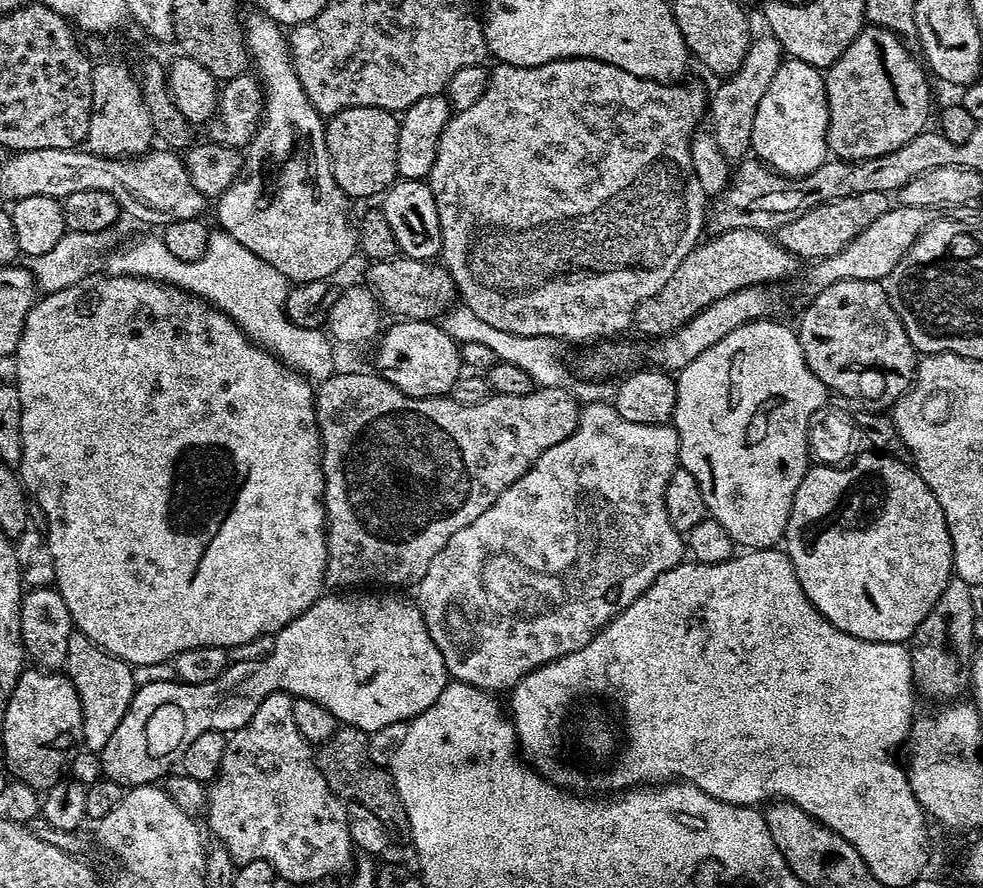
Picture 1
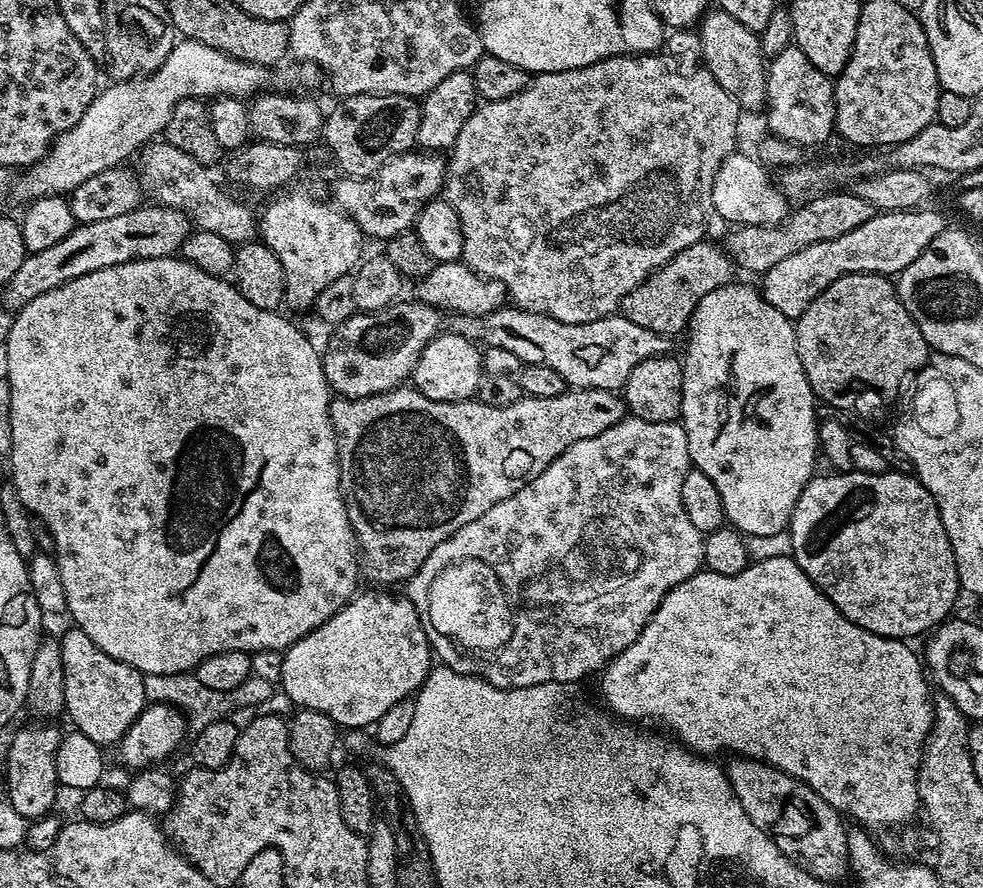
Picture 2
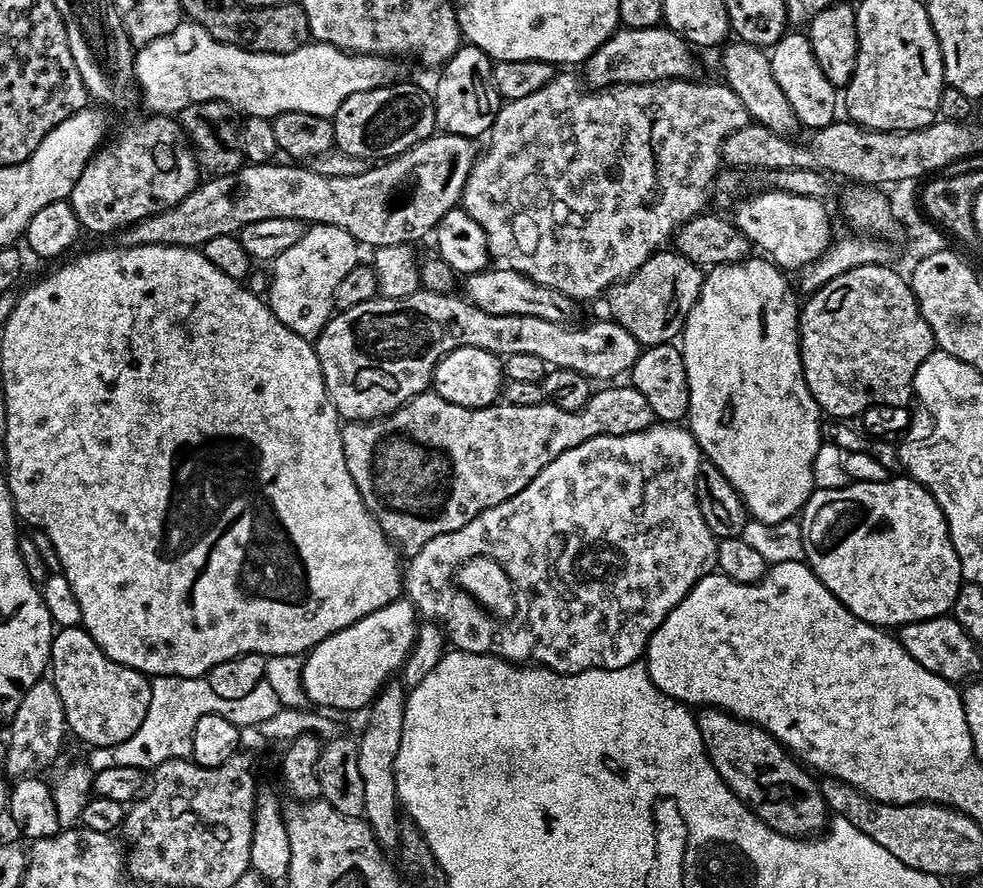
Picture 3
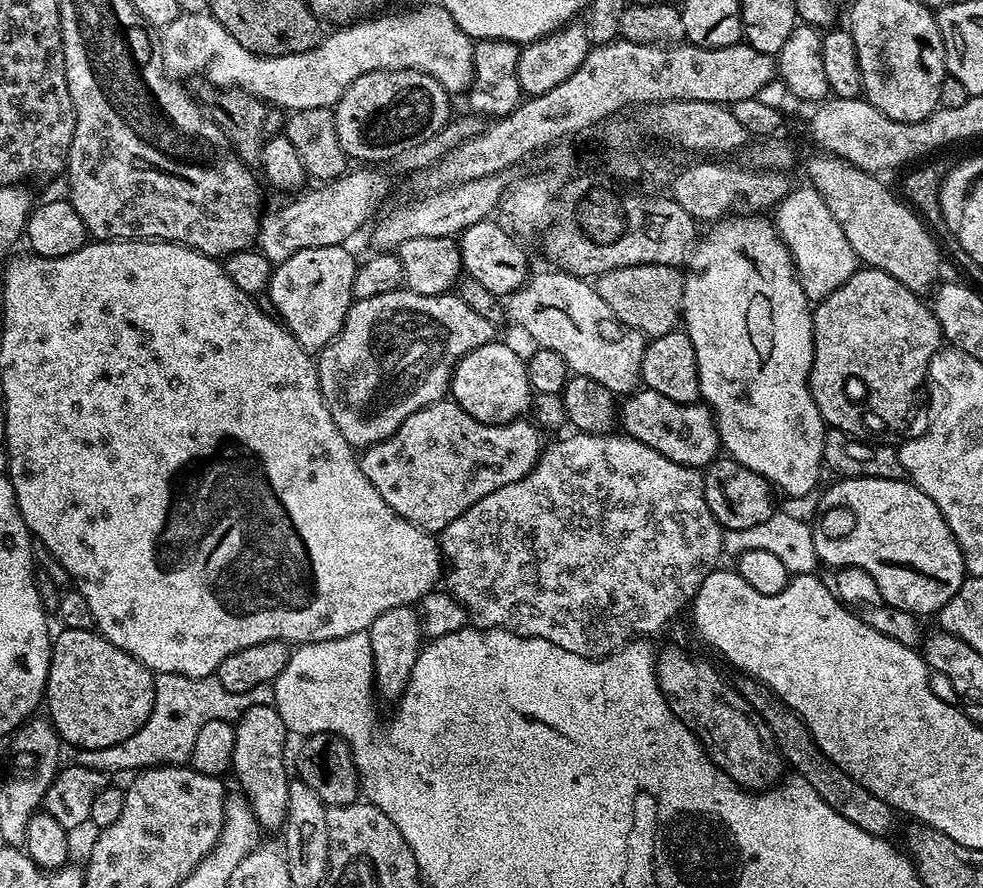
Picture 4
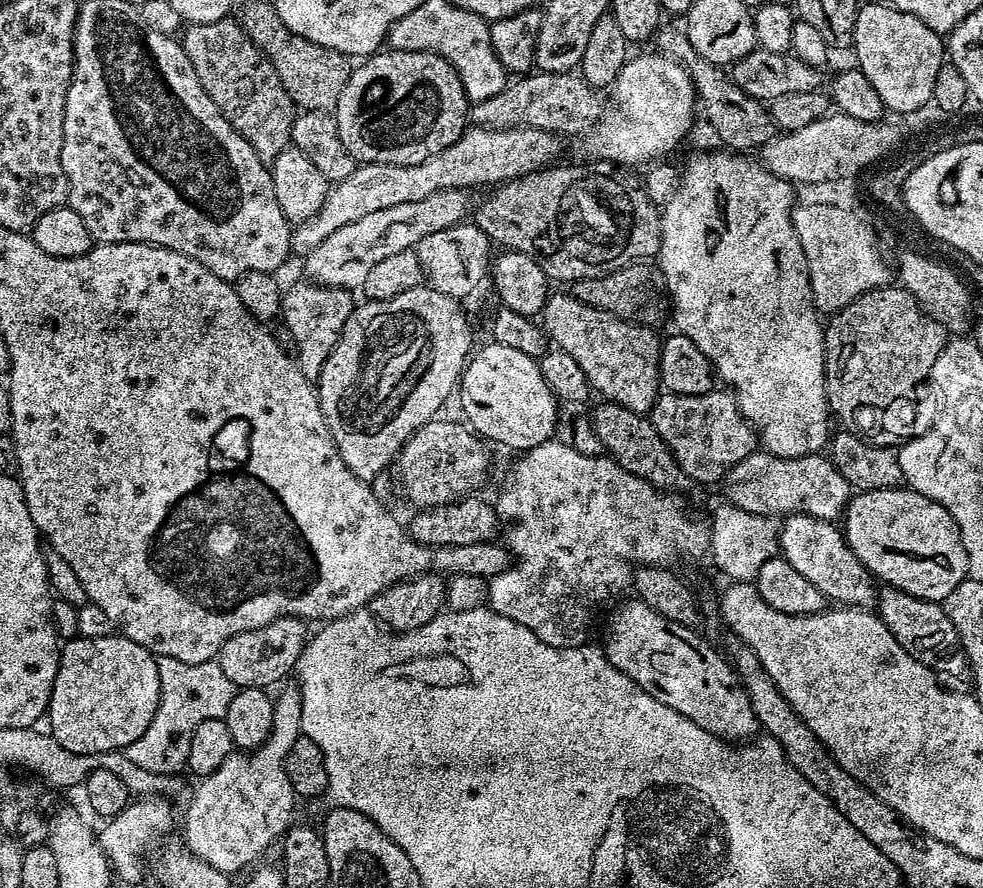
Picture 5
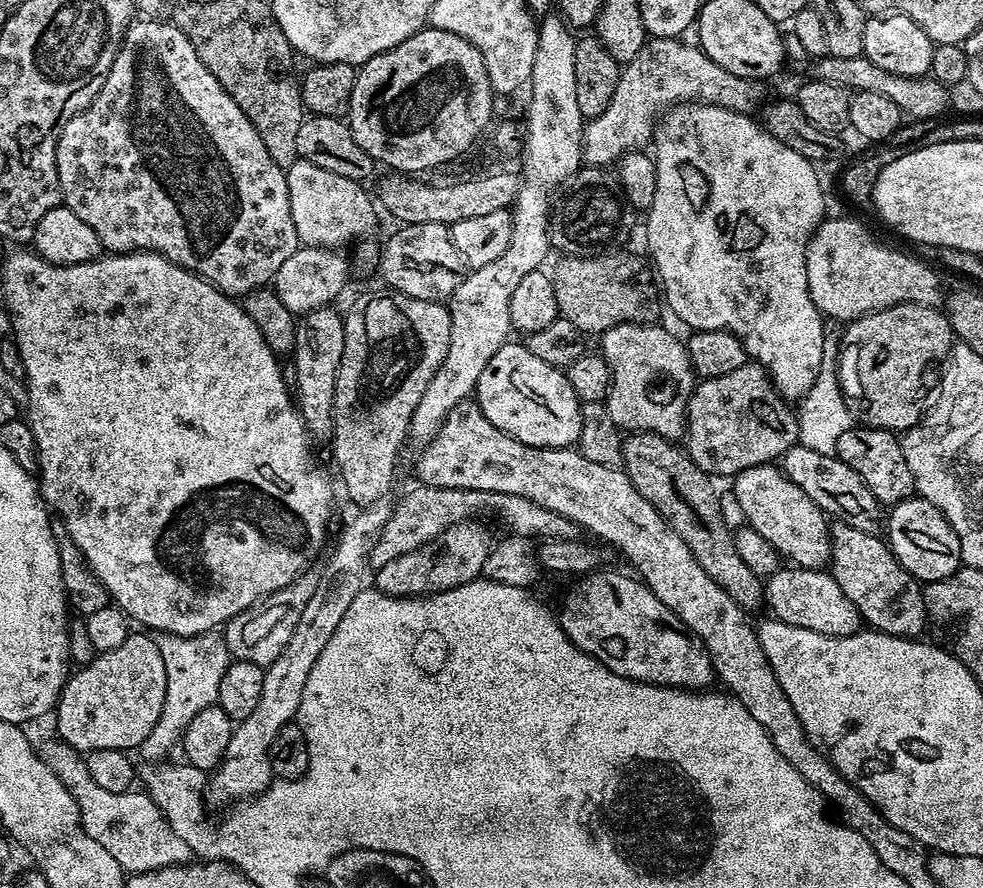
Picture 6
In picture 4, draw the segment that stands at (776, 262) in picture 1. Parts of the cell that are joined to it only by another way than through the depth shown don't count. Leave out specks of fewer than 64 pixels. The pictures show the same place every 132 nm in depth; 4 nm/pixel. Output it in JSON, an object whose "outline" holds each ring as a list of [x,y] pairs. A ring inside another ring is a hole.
{"outline":[[[635,264],[595,277],[596,292],[614,310],[616,319],[636,328],[646,338],[677,331],[684,306],[684,272],[669,264]]]}

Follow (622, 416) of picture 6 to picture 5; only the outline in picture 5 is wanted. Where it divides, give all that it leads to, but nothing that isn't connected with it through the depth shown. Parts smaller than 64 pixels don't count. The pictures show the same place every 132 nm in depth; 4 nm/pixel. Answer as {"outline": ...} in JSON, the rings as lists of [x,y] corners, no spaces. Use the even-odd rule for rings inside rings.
{"outline":[[[553,291],[544,304],[542,313],[542,327],[548,334],[548,339],[555,347],[566,350],[578,366],[586,374],[591,391],[601,392],[605,401],[613,404],[621,404],[630,410],[641,414],[651,413],[657,396],[661,395],[660,382],[660,345],[661,337],[652,333],[651,327],[631,320],[621,320],[618,316],[611,316],[600,308],[592,308],[589,304],[583,304],[575,295]]]}

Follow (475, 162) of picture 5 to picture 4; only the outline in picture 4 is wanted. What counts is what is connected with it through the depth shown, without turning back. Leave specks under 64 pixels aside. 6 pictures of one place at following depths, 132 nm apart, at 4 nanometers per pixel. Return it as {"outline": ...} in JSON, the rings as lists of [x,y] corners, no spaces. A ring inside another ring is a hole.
{"outline":[[[364,166],[361,172],[349,171],[339,180],[321,183],[313,192],[276,208],[273,212],[265,211],[260,220],[260,233],[256,235],[255,247],[274,266],[286,262],[286,258],[294,258],[298,250],[314,250],[314,246],[334,246],[344,244],[348,239],[371,218],[376,212],[376,207],[388,196],[389,177],[383,171],[371,172],[371,167]]]}

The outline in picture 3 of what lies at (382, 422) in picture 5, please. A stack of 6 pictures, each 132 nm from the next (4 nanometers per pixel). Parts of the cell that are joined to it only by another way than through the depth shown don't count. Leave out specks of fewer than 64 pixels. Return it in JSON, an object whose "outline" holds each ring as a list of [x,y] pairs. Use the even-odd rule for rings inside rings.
{"outline":[[[421,290],[406,298],[377,298],[362,302],[362,306],[350,306],[350,310],[337,311],[333,315],[320,335],[315,337],[314,347],[328,397],[341,421],[379,420],[380,417],[398,410],[418,394],[429,391],[436,363],[456,348],[487,348],[501,358],[510,354],[538,354],[538,358],[542,358],[545,365],[552,368],[573,368],[593,382],[612,382],[615,381],[612,380],[615,376],[620,376],[623,372],[625,375],[642,351],[641,344],[611,318],[596,320],[585,328],[572,328],[568,324],[546,322],[544,318],[486,314],[486,310],[478,310],[478,306],[474,306],[468,299],[457,296],[443,296],[437,292]]]}

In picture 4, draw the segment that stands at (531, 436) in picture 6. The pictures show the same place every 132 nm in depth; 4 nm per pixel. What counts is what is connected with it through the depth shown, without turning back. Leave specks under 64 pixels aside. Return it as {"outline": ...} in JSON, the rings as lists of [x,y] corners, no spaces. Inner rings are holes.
{"outline":[[[493,342],[467,352],[452,370],[451,399],[462,406],[470,418],[483,424],[508,424],[521,419],[529,411],[534,395],[522,356],[500,343]]]}

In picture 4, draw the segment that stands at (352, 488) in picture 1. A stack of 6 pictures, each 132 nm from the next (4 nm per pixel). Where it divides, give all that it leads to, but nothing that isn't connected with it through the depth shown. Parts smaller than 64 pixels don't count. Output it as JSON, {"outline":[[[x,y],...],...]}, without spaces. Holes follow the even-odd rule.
{"outline":[[[641,387],[623,397],[618,408],[618,424],[623,435],[631,436],[632,439],[650,446],[650,450],[658,450],[658,454],[670,458],[670,462],[678,462],[687,468],[703,470],[722,452],[716,417],[712,415],[712,409],[703,402],[670,402],[670,398],[663,394]],[[445,398],[426,406],[422,410],[418,410],[414,414],[410,414],[410,418],[406,418],[406,422],[402,422],[402,426],[398,426],[398,430],[394,434],[390,434],[390,438],[386,438],[377,444],[371,444],[370,447],[363,449],[362,455],[359,457],[360,469],[362,474],[366,474],[366,478],[370,478],[374,490],[378,490],[378,494],[382,494],[385,502],[402,518],[406,518],[424,532],[439,534],[444,531],[447,524],[454,522],[466,510],[470,510],[470,506],[474,506],[474,502],[486,498],[486,494],[494,494],[494,490],[502,490],[502,486],[510,486],[514,482],[521,480],[526,474],[530,474],[532,467],[540,461],[542,451],[540,436],[542,437],[541,429],[537,428],[531,419],[511,420],[508,424],[483,424],[474,418],[470,418],[470,414],[466,414],[466,410],[462,410],[462,406],[458,406],[455,400]]]}

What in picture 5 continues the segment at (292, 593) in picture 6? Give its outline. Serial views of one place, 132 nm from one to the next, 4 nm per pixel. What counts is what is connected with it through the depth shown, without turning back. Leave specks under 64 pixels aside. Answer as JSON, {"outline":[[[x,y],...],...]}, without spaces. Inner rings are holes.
{"outline":[[[280,616],[261,628],[251,628],[247,632],[238,632],[220,647],[218,663],[222,666],[222,674],[230,678],[237,689],[262,688],[280,680],[288,671],[297,667],[300,656],[304,653],[306,635],[305,621],[299,616]]]}

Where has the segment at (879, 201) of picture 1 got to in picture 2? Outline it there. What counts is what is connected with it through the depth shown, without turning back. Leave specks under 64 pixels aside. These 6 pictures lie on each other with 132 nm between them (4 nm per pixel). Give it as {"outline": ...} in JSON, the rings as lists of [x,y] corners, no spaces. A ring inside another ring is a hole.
{"outline":[[[828,190],[823,194],[813,195],[804,202],[797,212],[795,209],[781,224],[742,224],[733,227],[732,233],[722,241],[722,247],[733,265],[744,272],[769,272],[771,268],[778,266],[778,262],[782,262],[782,258],[790,258],[790,254],[798,254],[798,250],[806,250],[806,246],[842,238],[842,234],[858,230],[862,222],[870,222],[874,215],[872,204],[866,202],[866,198],[858,198],[854,190]]]}

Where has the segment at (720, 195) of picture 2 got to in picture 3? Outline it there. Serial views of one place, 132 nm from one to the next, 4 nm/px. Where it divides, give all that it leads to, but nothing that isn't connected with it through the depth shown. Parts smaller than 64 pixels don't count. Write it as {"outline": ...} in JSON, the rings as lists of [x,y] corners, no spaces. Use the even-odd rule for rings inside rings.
{"outline":[[[763,190],[749,200],[741,199],[735,205],[734,223],[749,245],[761,248],[763,255],[781,270],[799,270],[827,252],[834,239],[832,224],[824,200],[802,198],[798,194],[786,194],[775,190]]]}

